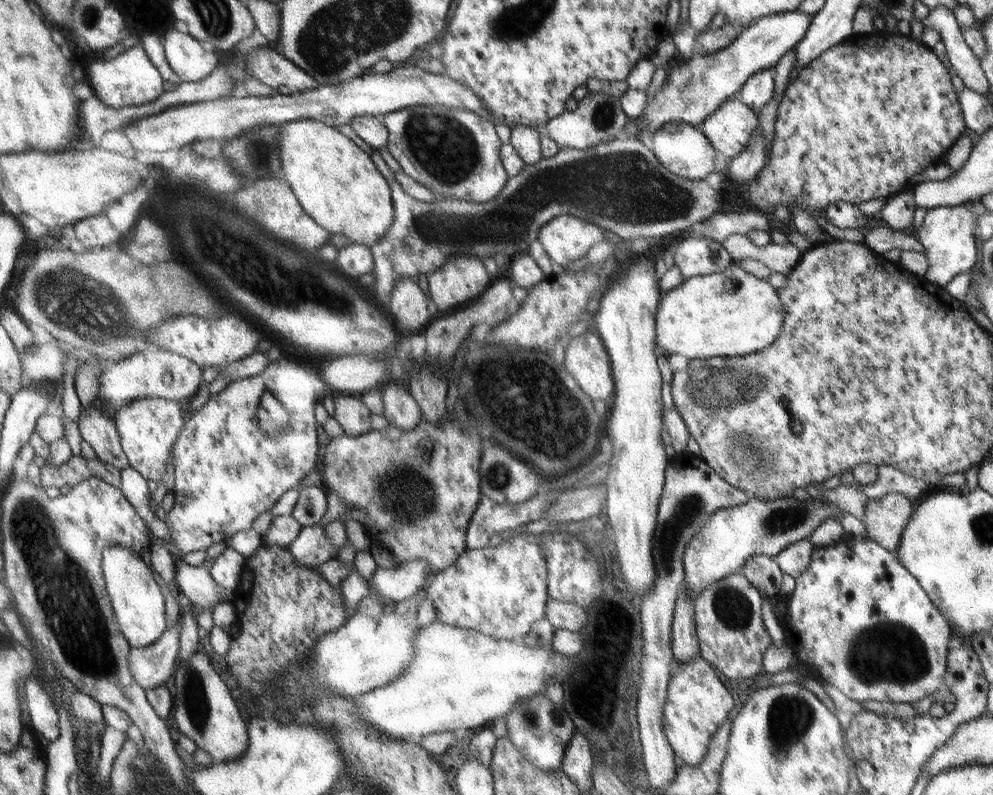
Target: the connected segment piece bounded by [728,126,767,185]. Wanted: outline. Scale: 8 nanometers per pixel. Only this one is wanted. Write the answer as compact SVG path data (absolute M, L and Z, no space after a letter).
M758 126L755 128L755 133L751 136L746 148L731 160L728 179L735 185L747 183L755 177L757 172L760 172L766 162L765 140L762 129Z

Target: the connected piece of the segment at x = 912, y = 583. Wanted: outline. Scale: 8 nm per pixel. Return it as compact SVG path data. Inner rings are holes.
M854 535L836 541L825 547L815 547L811 556L811 563L803 576L795 580L795 589L790 597L786 599L788 616L785 629L787 648L795 656L797 662L806 668L806 671L821 682L832 684L852 700L859 703L878 701L879 703L910 703L916 704L924 696L930 696L944 688L945 674L947 671L948 640L951 628L942 613L932 604L930 597L924 592L920 583L904 568L897 559L896 554L884 550L872 539L857 538Z

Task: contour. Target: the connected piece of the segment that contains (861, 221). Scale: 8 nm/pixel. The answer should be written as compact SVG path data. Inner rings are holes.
M838 200L829 204L825 210L825 216L832 226L842 230L863 230L864 227L868 227L878 221L878 218L874 216L867 218L855 204L844 200Z

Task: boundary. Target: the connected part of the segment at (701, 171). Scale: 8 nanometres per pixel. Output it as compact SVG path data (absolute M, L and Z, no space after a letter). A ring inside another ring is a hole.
M666 123L652 133L652 150L664 168L676 176L695 181L704 181L714 171L716 149L695 126L686 123Z

